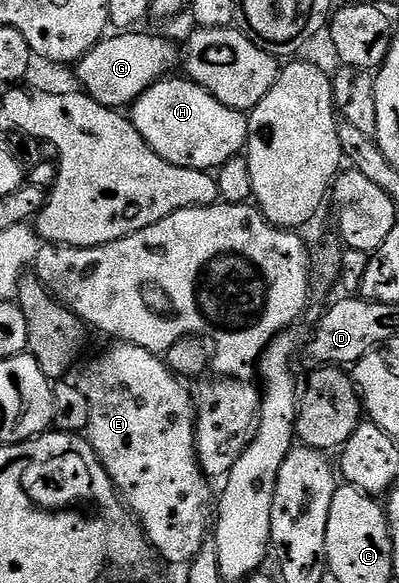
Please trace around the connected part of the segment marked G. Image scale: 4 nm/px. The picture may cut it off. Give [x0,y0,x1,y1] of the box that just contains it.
[77,30,180,109]

